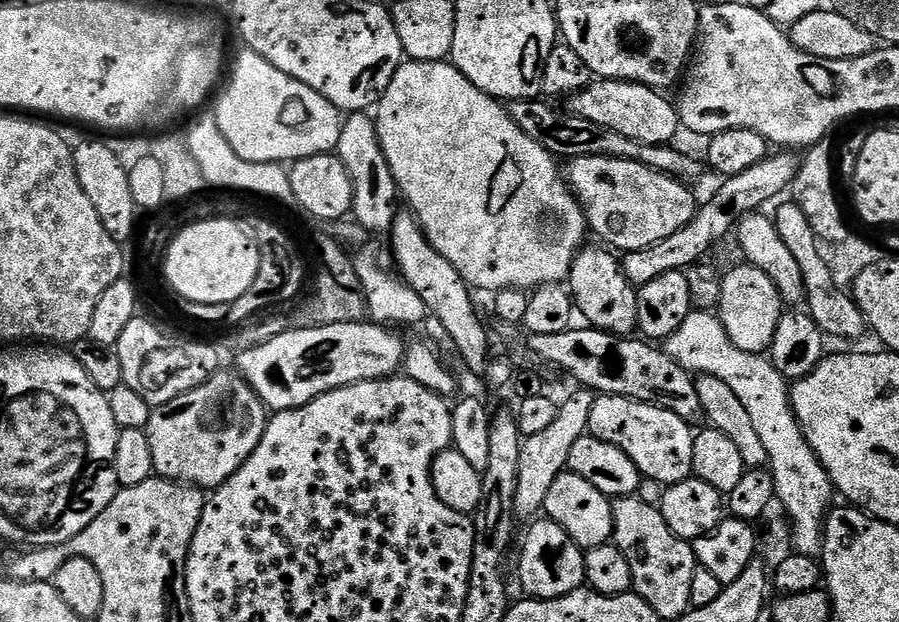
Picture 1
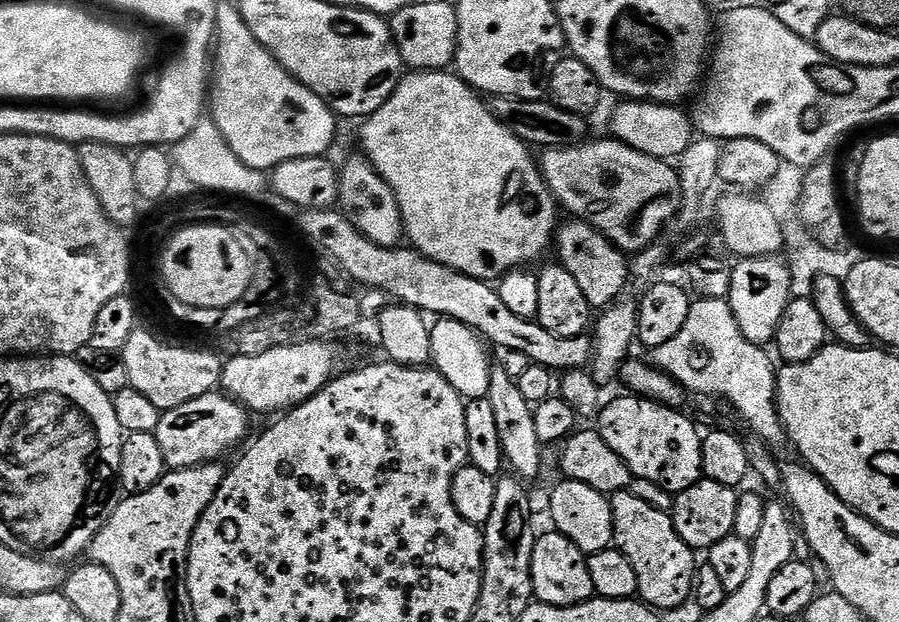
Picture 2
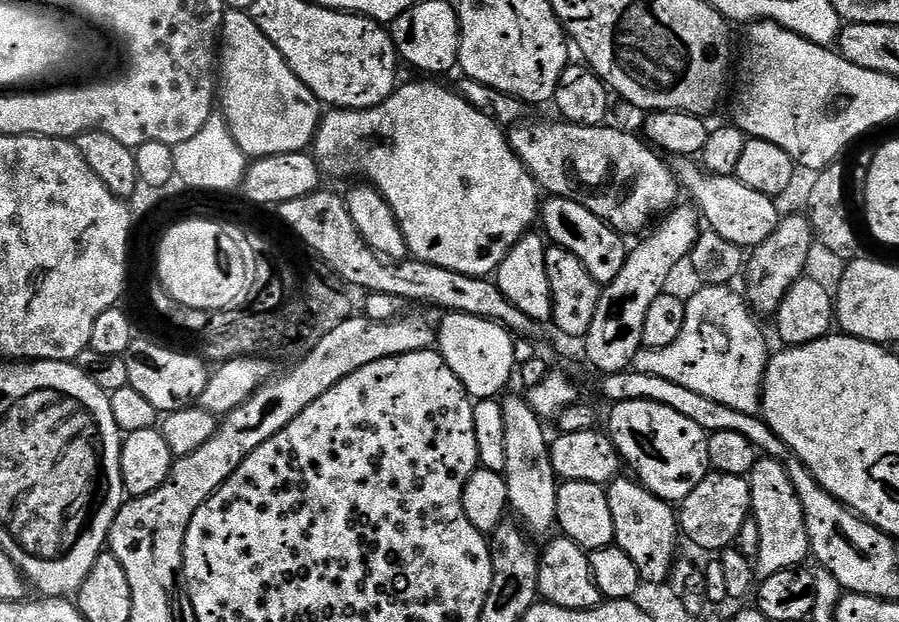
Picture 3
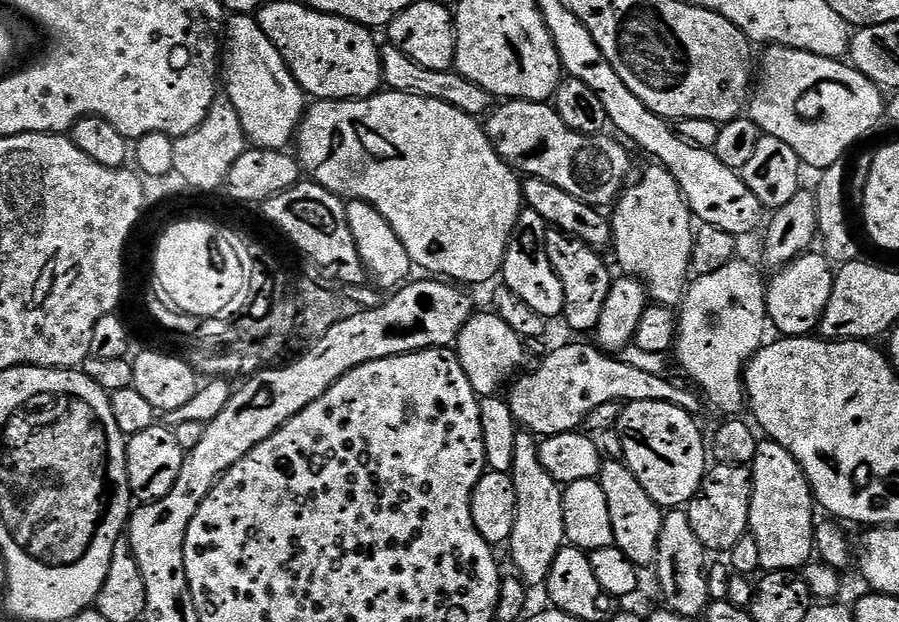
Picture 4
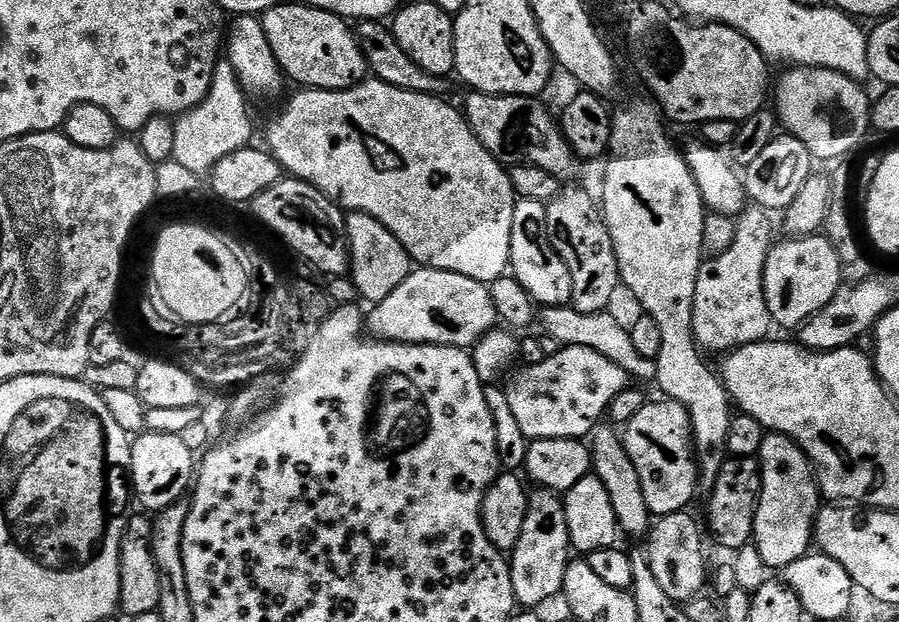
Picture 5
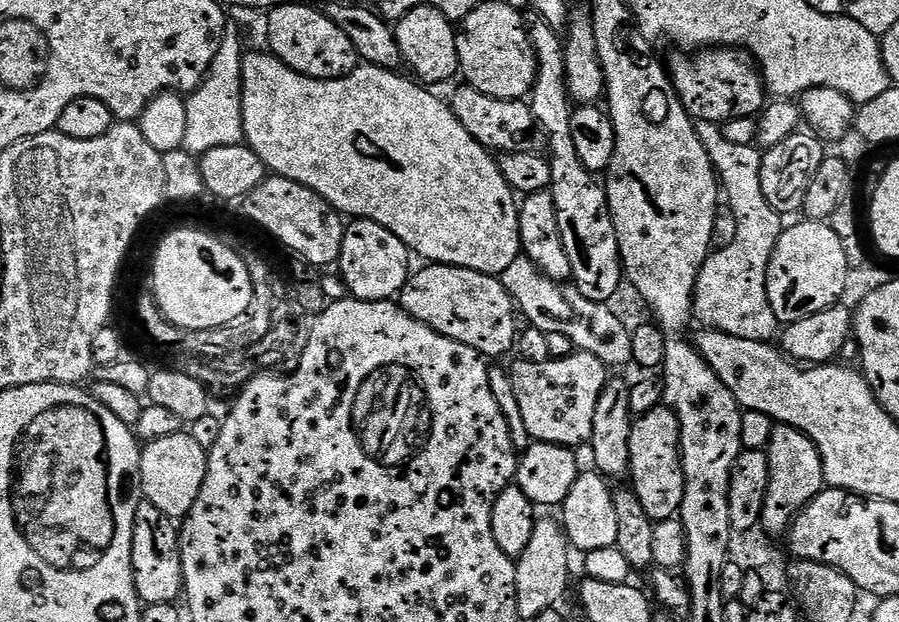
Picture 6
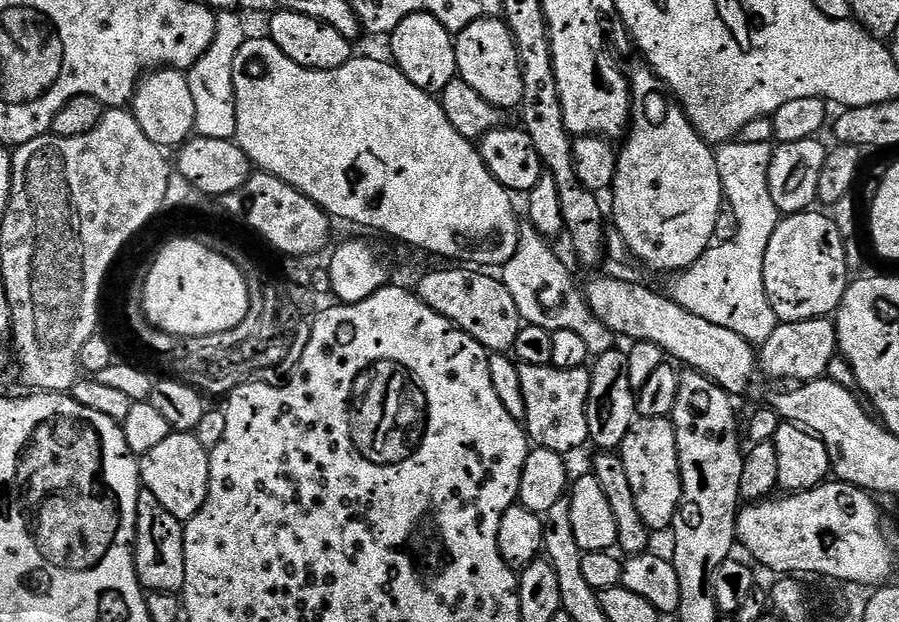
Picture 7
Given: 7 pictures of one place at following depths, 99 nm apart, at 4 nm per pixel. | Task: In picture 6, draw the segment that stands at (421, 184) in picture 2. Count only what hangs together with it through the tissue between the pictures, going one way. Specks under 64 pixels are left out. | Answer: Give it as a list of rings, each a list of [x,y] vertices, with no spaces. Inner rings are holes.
[[[249,51],[249,56],[240,64],[238,87],[242,94],[242,114],[244,115],[244,139],[247,147],[253,148],[269,173],[285,176],[310,190],[314,190],[326,203],[348,218],[373,220],[386,230],[394,233],[413,253],[425,256],[425,261],[433,264],[453,264],[459,268],[469,268],[485,274],[501,274],[515,259],[522,256],[520,247],[520,210],[517,193],[502,178],[499,163],[489,149],[483,148],[466,131],[466,126],[454,118],[451,107],[435,96],[423,83],[400,75],[388,68],[375,68],[372,64],[361,63],[349,76],[337,80],[315,80],[298,74],[290,66],[283,64],[271,51]]]

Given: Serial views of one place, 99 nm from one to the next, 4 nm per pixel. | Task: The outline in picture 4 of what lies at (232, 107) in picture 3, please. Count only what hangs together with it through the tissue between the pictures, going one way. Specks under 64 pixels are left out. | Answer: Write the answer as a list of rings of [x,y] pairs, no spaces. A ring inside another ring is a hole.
[[[235,13],[225,21],[222,70],[225,95],[238,111],[245,139],[255,148],[287,149],[299,131],[308,98],[286,66],[281,52],[270,42],[253,15]]]

